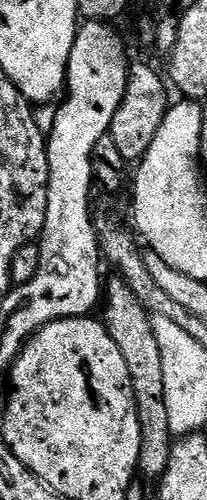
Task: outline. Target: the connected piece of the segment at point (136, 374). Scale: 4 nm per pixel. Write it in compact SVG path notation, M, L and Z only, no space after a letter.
M114 277L106 283L106 298L103 300L104 307L103 322L108 328L110 337L122 349L122 355L126 357L126 363L130 369L134 395L140 414L142 425L142 449L140 450L140 466L138 468L141 476L152 481L159 480L166 473L172 456L172 445L174 436L170 429L170 413L166 411L166 373L162 361L162 349L158 349L158 337L154 337L152 328L152 315L142 305L128 284L120 277Z

